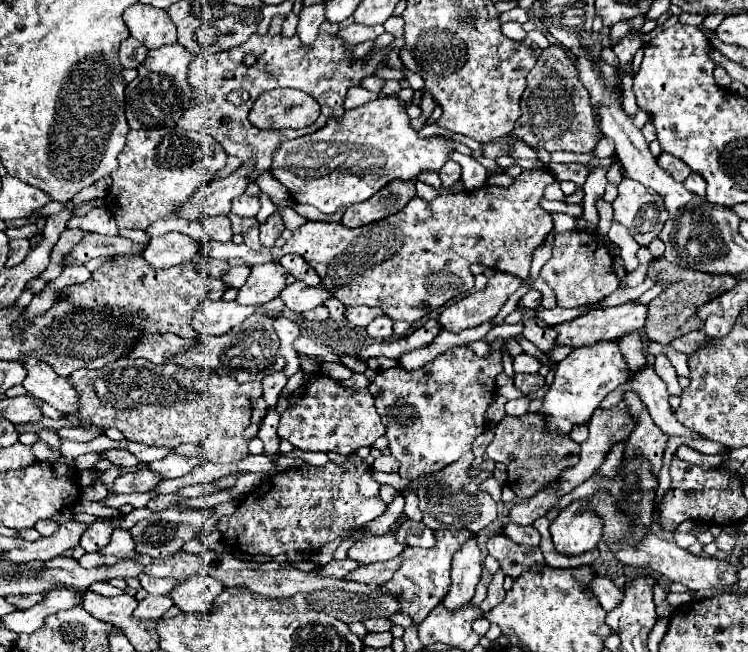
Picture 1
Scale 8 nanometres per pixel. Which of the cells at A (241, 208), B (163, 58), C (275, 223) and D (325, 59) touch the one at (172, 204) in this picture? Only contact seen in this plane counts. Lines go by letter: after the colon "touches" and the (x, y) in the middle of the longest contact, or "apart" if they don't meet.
A: apart
B: touches (153, 127)
C: apart
D: touches (208, 134)

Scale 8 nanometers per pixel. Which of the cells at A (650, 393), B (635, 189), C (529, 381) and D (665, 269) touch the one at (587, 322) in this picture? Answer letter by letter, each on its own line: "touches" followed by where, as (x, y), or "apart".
A: apart
B: apart
C: apart
D: touches (646, 317)

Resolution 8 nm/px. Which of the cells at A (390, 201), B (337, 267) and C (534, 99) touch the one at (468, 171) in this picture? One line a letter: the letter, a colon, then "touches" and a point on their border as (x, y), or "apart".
A: apart
B: touches (475, 189)
C: apart

